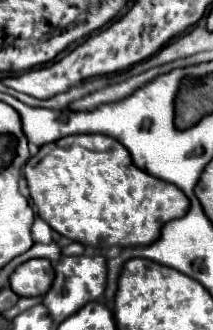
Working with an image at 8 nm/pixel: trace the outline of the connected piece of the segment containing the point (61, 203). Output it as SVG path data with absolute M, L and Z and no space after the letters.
M70 135L62 137L62 141L40 147L34 163L26 163L24 177L28 181L30 199L38 207L38 215L60 235L96 249L106 249L112 245L150 245L158 239L164 223L184 217L190 207L188 197L176 185L156 179L138 169L132 163L128 149L114 137L106 135Z

